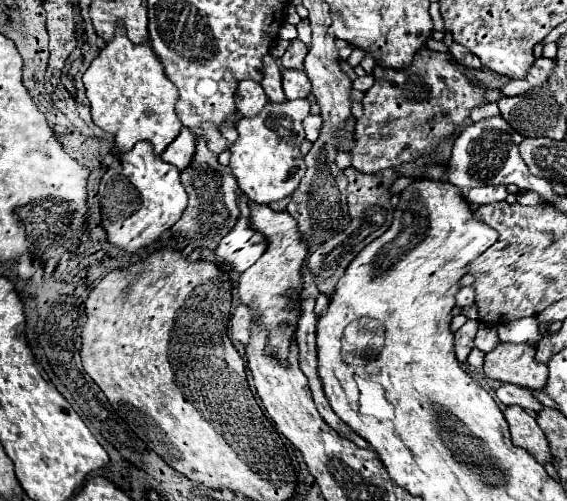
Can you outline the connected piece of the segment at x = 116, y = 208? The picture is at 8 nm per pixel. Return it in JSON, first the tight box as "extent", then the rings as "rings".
{"extent":[99,141,187,253],"rings":[[[139,141],[129,153],[113,153],[113,163],[101,177],[99,205],[107,243],[125,253],[137,253],[179,221],[187,207],[187,193],[179,181],[179,169],[161,161],[149,141]]]}

